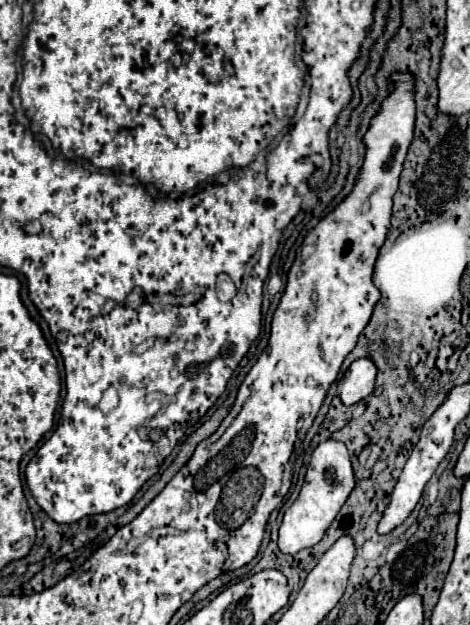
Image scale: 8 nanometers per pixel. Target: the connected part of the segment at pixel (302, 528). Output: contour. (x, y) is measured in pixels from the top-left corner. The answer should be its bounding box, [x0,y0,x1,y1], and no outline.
[278,439,354,553]

